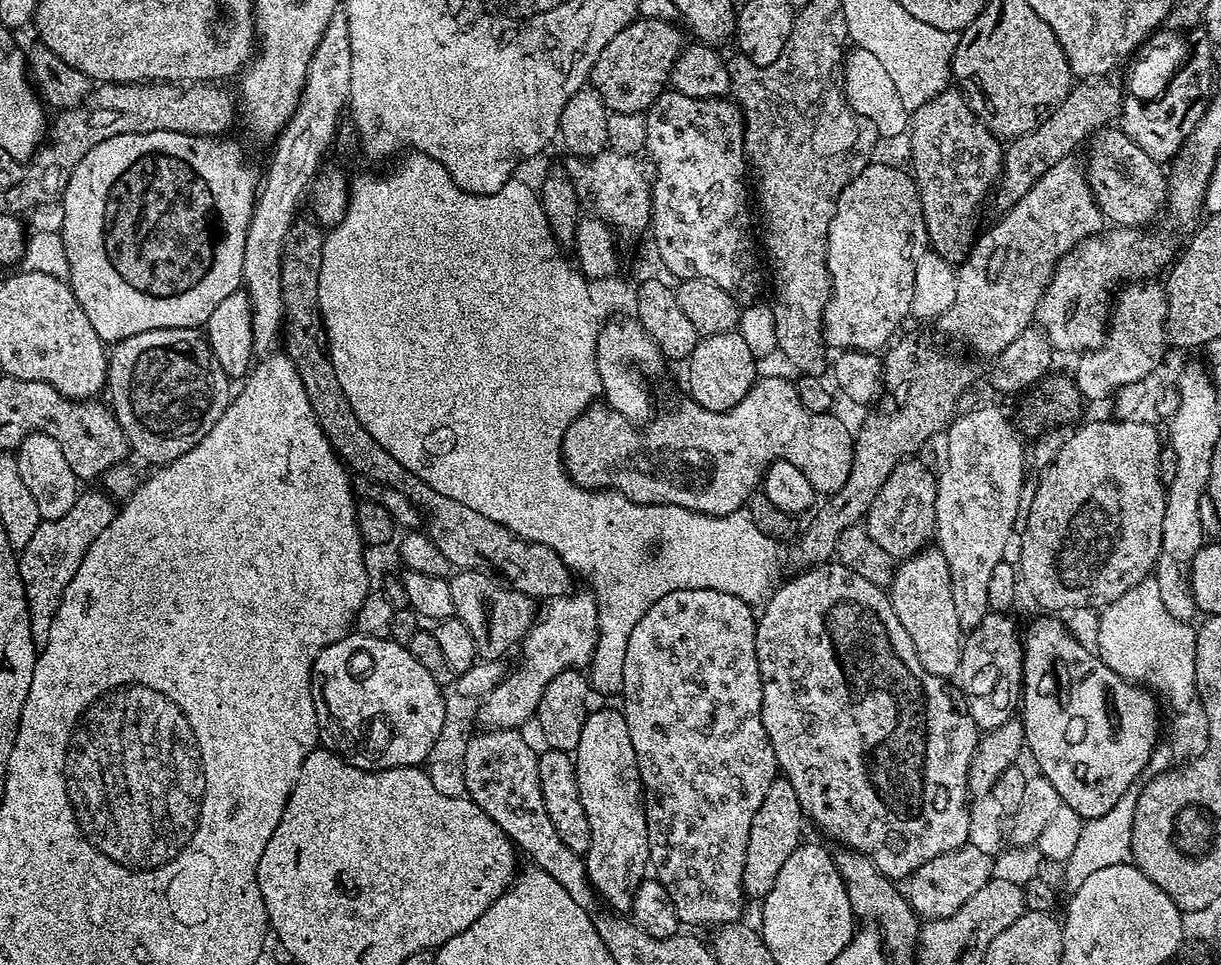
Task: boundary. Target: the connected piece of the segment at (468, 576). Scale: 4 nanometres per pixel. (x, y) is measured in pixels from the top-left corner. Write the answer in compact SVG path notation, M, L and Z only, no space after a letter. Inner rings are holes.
M460 570L455 575L448 580L450 598L454 598L454 616L470 630L477 657L496 660L506 655L508 648L515 644L517 647L538 619L537 601L515 592L507 583L484 570Z

